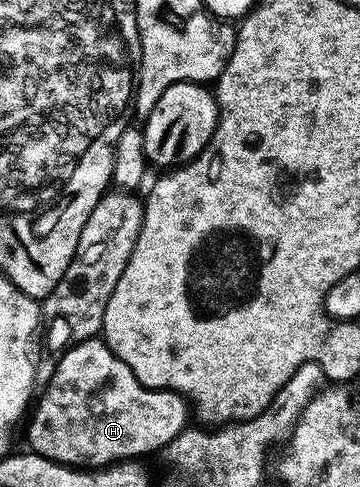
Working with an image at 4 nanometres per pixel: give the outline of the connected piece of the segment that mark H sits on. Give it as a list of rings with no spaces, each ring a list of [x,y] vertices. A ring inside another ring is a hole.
[[[103,339],[84,340],[72,346],[55,364],[56,369],[53,370],[44,393],[41,396],[39,393],[35,401],[34,411],[31,413],[32,421],[28,424],[27,447],[42,458],[67,464],[70,468],[106,468],[110,464],[119,464],[122,460],[148,458],[144,456],[158,451],[159,448],[160,451],[167,449],[172,439],[189,427],[189,401],[178,392],[147,388],[142,382],[138,382],[134,370],[130,370],[130,366],[126,366],[122,358],[115,356]]]

